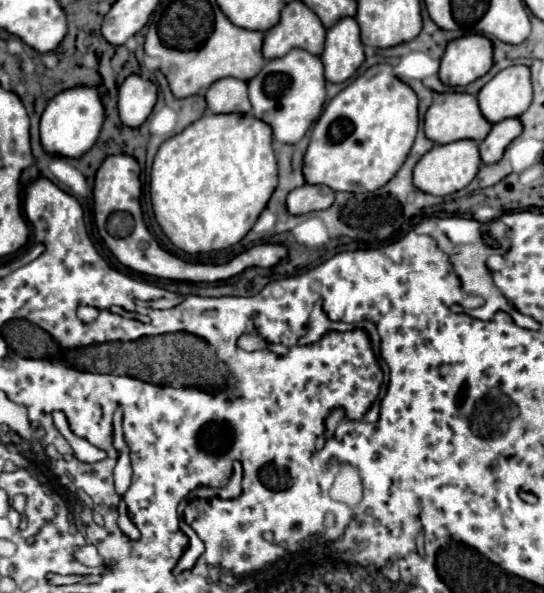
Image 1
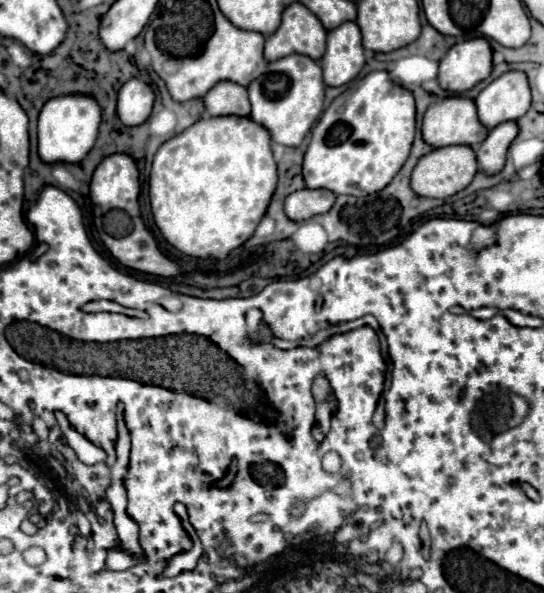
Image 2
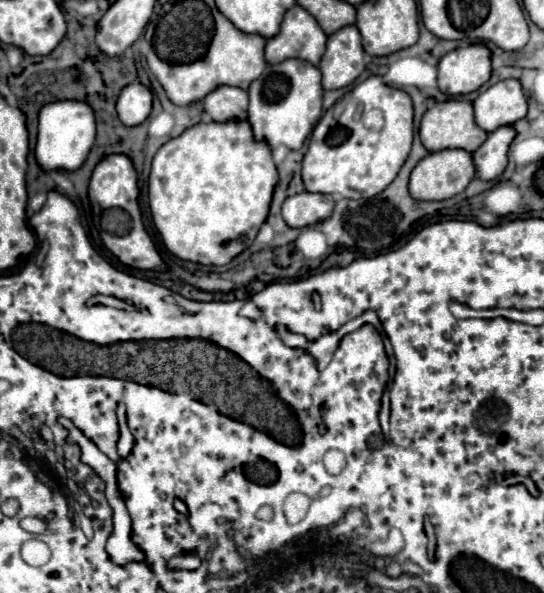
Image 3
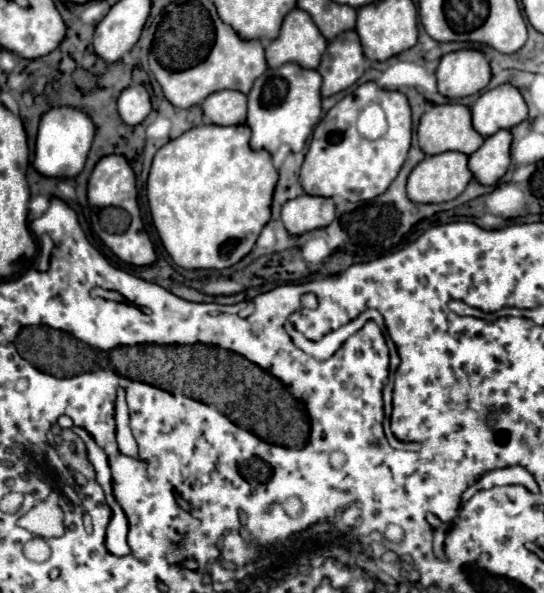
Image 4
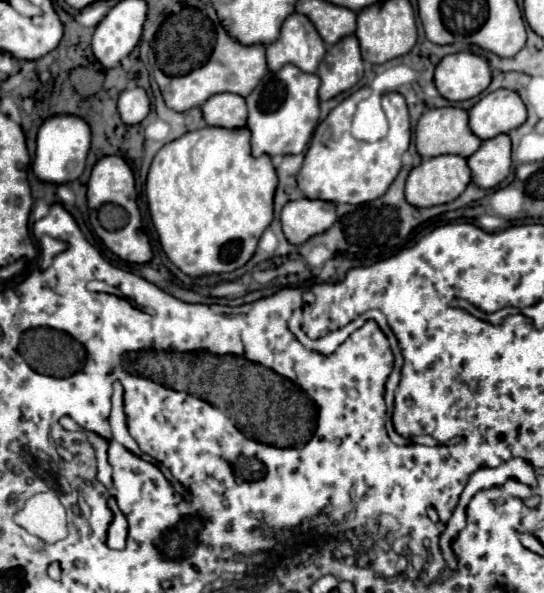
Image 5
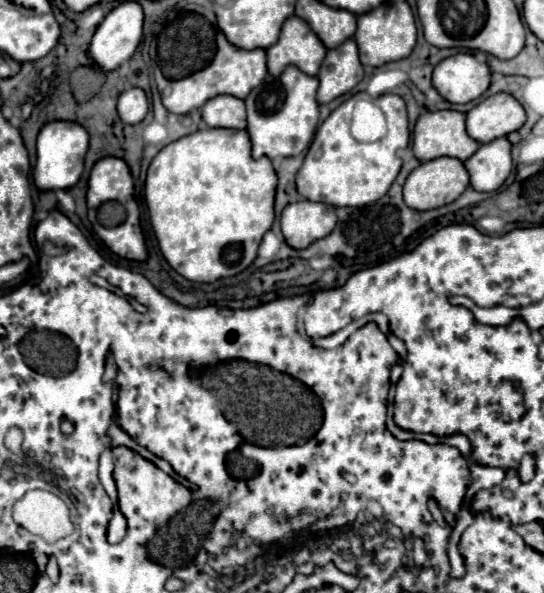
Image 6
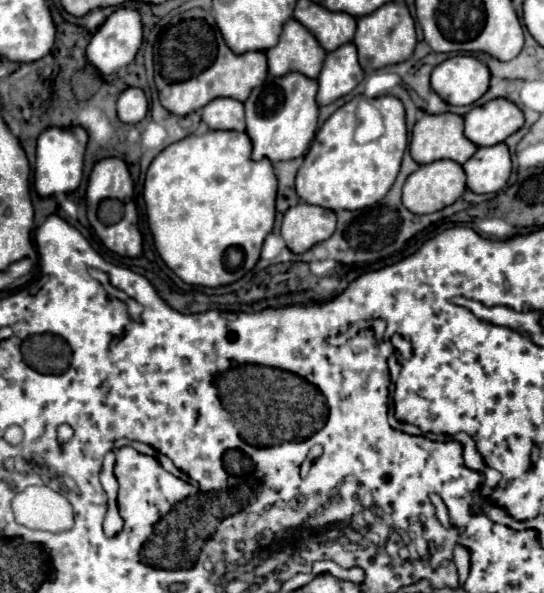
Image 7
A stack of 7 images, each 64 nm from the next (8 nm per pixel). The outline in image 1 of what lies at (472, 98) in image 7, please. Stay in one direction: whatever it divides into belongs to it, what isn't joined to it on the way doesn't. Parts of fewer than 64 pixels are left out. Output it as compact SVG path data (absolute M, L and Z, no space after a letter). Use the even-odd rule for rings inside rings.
M480 34L450 40L440 60L440 80L446 86L466 86L492 66L492 42Z

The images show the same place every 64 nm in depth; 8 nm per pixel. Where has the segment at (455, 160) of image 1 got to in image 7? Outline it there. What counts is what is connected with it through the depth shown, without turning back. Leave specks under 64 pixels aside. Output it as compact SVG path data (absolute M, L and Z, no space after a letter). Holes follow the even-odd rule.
M436 160L412 172L402 188L404 206L416 214L430 214L454 204L466 190L466 174L454 160Z

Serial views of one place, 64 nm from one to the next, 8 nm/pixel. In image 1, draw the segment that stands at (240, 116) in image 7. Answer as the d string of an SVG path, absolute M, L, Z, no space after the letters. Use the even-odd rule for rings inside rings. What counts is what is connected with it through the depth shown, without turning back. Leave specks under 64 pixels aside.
M238 78L216 80L206 92L206 104L214 114L224 114L224 112L250 114L252 110L246 82Z

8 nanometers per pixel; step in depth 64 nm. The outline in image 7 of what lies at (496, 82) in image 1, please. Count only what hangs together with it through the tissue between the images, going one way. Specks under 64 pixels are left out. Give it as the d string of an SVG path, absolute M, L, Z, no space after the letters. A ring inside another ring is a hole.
M494 98L472 108L464 116L464 134L476 146L492 146L504 142L524 124L522 110L508 98Z

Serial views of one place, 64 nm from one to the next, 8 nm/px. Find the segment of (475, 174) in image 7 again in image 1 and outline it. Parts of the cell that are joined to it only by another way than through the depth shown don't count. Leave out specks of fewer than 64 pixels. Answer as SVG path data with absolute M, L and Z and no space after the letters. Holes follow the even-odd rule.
M504 118L492 124L490 134L480 142L480 156L484 164L494 164L502 158L504 148L522 134L522 122L518 118Z

